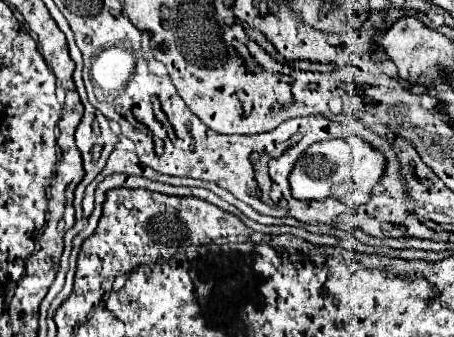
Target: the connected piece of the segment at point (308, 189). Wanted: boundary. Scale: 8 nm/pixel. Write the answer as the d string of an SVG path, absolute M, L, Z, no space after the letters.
M350 137L348 141L346 139L318 141L298 157L294 169L290 171L290 177L288 177L290 191L296 199L302 199L302 201L334 197L344 201L350 207L356 207L368 201L372 189L378 185L384 165L386 165L384 155L378 153L370 143L358 137Z

